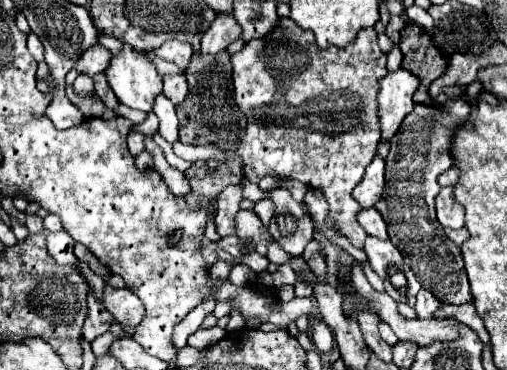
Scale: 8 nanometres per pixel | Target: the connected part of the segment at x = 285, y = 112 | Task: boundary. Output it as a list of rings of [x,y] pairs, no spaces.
[[[280,19],[278,27],[268,35],[268,37],[262,37],[262,39],[252,39],[250,43],[244,45],[242,51],[234,53],[232,55],[232,79],[234,79],[234,95],[238,99],[238,107],[242,113],[246,113],[246,139],[240,141],[238,145],[238,155],[242,157],[244,161],[244,171],[246,171],[246,179],[250,179],[252,183],[258,183],[262,177],[270,175],[270,177],[278,177],[278,179],[296,179],[296,181],[302,181],[304,185],[308,187],[322,187],[324,191],[324,197],[328,201],[328,217],[326,217],[326,223],[330,223],[332,227],[336,227],[342,235],[346,235],[350,239],[350,243],[358,249],[362,249],[364,245],[364,239],[366,239],[366,231],[362,231],[362,227],[358,225],[356,221],[356,215],[360,211],[360,205],[358,201],[352,199],[352,189],[356,187],[356,183],[362,179],[362,173],[364,169],[370,165],[372,157],[376,155],[376,147],[380,143],[380,123],[378,123],[378,105],[376,105],[376,95],[378,95],[378,83],[382,77],[386,77],[386,55],[380,51],[378,47],[378,37],[374,35],[376,31],[370,27],[370,29],[362,29],[360,31],[360,37],[350,43],[348,47],[344,49],[336,49],[336,47],[328,47],[328,49],[320,49],[314,41],[314,35],[310,31],[304,31],[300,29],[298,25],[294,25],[292,19]]]

